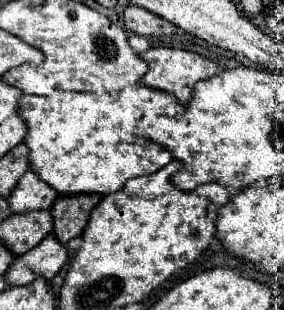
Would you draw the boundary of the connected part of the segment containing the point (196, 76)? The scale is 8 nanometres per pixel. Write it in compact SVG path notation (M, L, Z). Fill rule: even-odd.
M150 48L150 50L142 52L140 58L148 64L148 72L142 78L142 84L148 86L148 88L162 90L162 92L168 92L168 94L176 96L178 104L182 104L182 106L188 104L188 100L192 96L192 88L198 80L212 78L220 70L208 58L202 58L202 56L198 56L194 52L186 52L186 50L174 50L174 48Z

